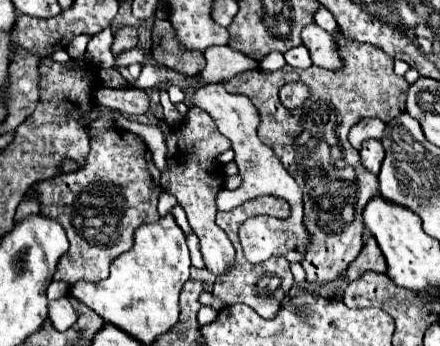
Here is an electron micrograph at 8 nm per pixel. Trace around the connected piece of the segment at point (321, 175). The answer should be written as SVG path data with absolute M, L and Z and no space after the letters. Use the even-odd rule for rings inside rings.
M337 32L337 36L339 36L337 48L339 48L339 54L345 62L345 66L337 72L329 72L319 66L311 66L307 70L283 66L281 70L275 70L275 72L265 72L261 68L255 68L255 70L241 72L239 76L223 82L227 92L243 94L255 104L255 108L261 116L261 122L257 128L261 142L265 146L269 146L281 158L281 164L287 168L287 172L291 172L291 176L295 176L295 182L303 190L305 226L311 232L313 240L311 240L301 264L307 272L307 282L313 286L327 286L329 282L339 278L347 270L347 266L357 258L357 254L361 252L361 248L363 248L363 208L367 206L367 202L371 198L375 198L377 186L379 186L377 176L371 174L361 164L359 152L353 152L353 146L349 144L347 134L349 134L351 126L355 126L361 118L383 118L385 122L391 122L397 114L405 112L405 98L407 98L407 90L409 90L409 84L405 82L405 78L397 76L393 72L393 58L387 56L381 48L377 48L373 44L353 42L353 40L345 38L341 32ZM295 80L301 80L309 86L311 100L307 100L307 104L303 104L303 108L287 110L279 102L277 92L283 84L295 82Z

